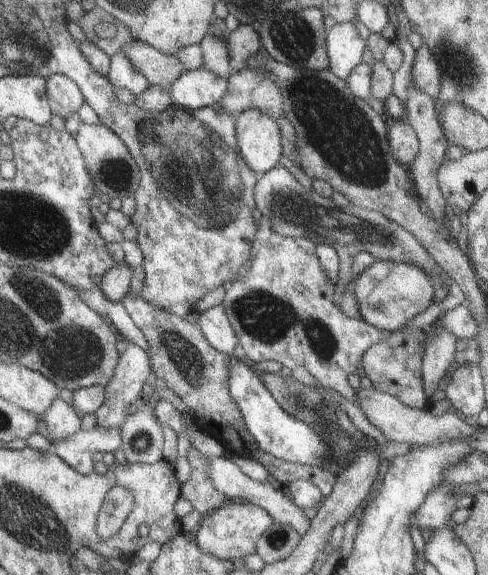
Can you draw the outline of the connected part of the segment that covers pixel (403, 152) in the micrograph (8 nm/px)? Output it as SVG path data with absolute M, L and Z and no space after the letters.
M390 121L387 127L392 156L398 164L408 168L418 154L418 137L415 130L407 122Z

